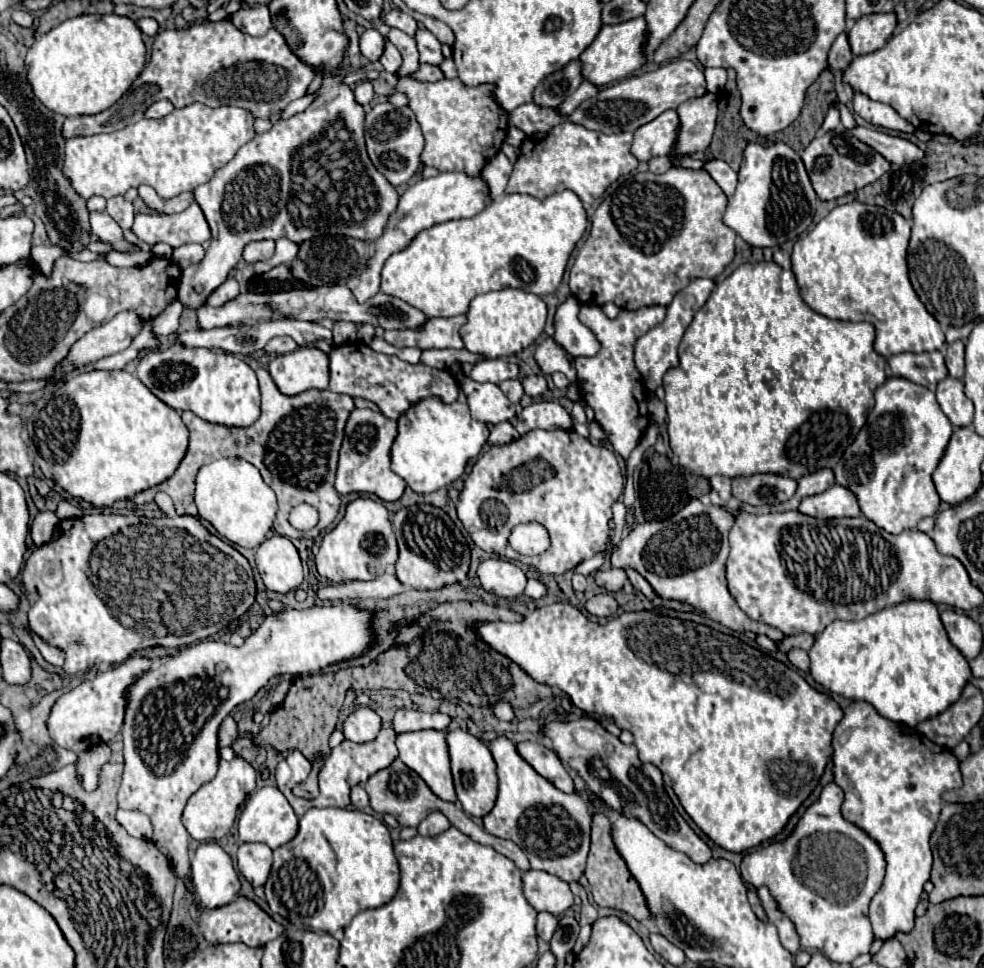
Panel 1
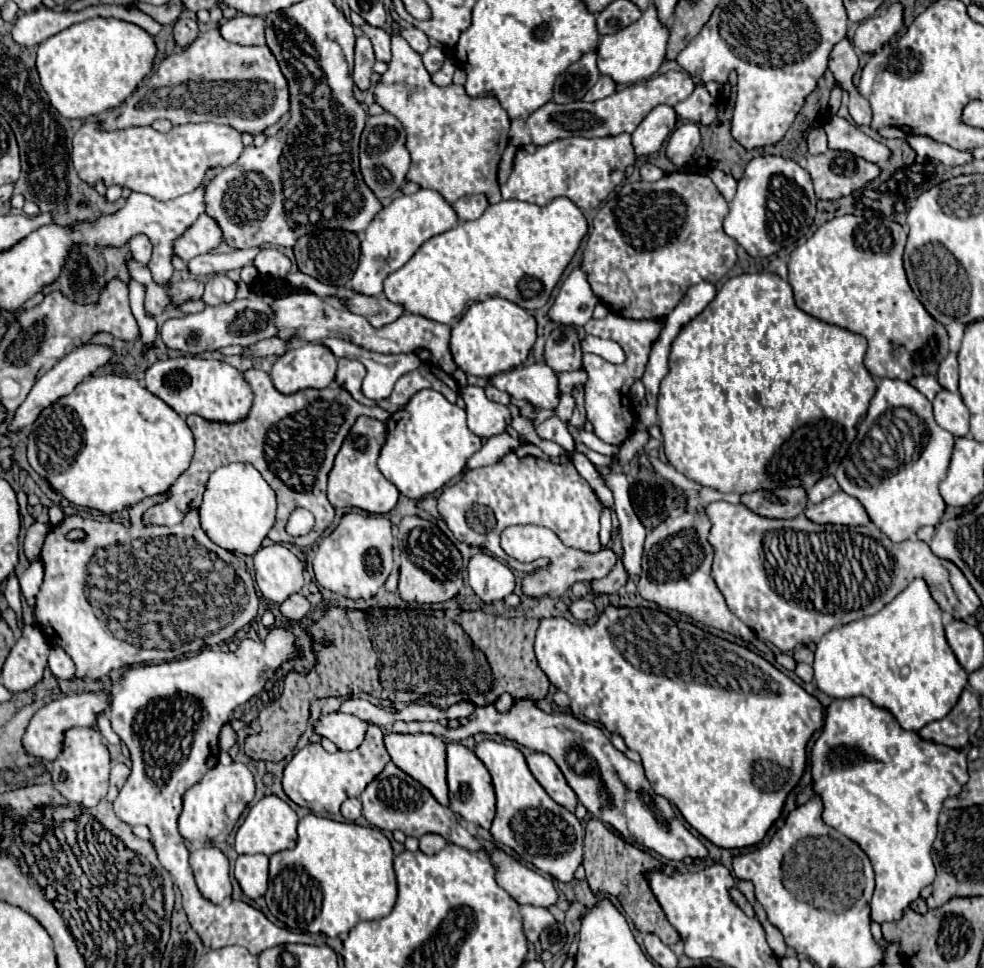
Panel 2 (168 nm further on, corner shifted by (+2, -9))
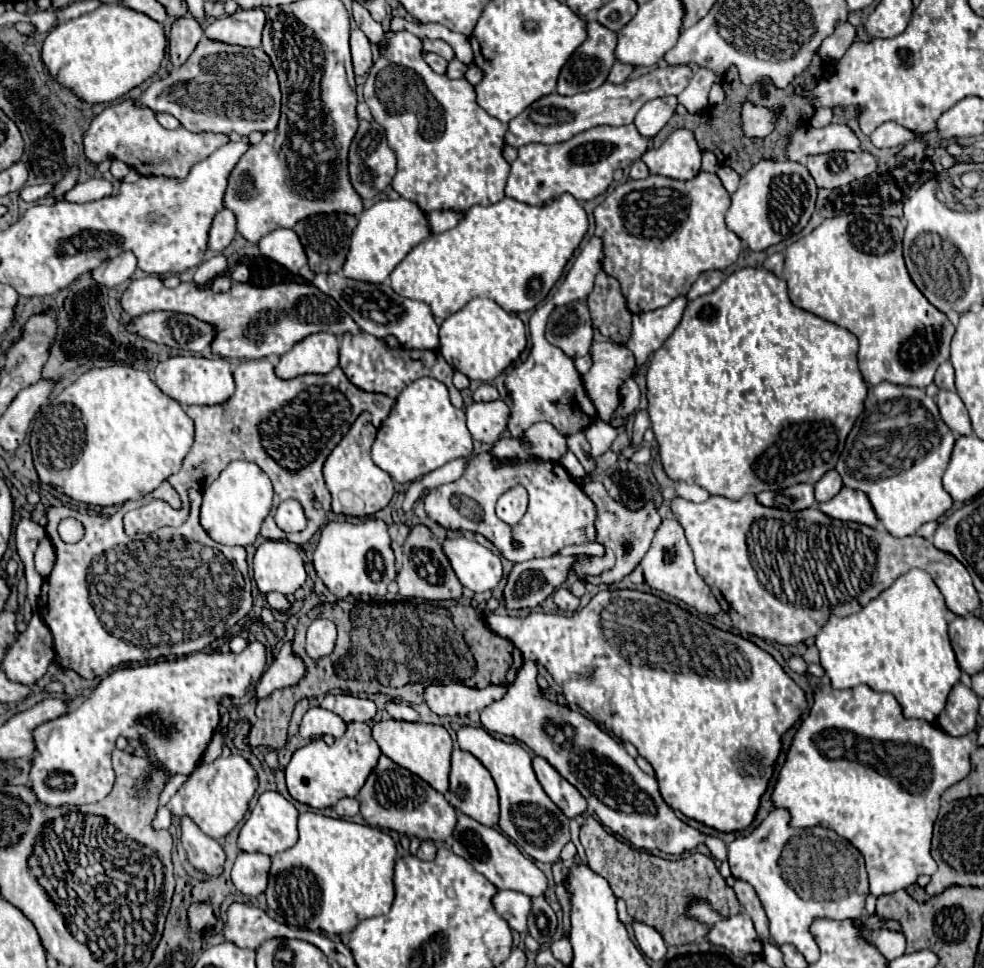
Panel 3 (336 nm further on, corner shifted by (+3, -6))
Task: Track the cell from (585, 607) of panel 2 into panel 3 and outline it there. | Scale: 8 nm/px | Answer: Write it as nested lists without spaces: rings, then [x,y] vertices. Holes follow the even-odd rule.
[[[563,587],[553,593],[553,601],[563,611],[575,611],[579,607],[579,599],[569,589],[563,589]]]

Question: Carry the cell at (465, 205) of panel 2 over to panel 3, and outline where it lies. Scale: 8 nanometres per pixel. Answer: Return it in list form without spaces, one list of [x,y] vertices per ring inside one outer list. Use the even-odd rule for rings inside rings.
[[[429,211],[429,213],[425,215],[431,233],[449,231],[451,227],[455,227],[455,225],[459,223],[461,217],[463,217],[463,215],[461,215],[461,213],[455,213],[455,211]]]

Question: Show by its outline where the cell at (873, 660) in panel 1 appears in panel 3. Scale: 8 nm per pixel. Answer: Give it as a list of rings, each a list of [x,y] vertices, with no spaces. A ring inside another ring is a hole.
[[[911,569],[897,577],[885,591],[871,599],[859,613],[847,617],[831,615],[827,625],[817,633],[817,649],[821,653],[821,665],[835,689],[849,689],[857,685],[869,685],[879,693],[893,693],[901,703],[905,717],[935,721],[943,711],[951,687],[959,681],[961,669],[947,637],[947,607],[941,591],[931,575],[923,569]]]

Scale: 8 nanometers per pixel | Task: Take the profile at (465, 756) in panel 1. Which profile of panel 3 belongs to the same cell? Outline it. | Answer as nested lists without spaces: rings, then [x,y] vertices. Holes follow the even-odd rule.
[[[455,747],[453,749],[453,763],[451,763],[451,787],[447,793],[447,801],[463,811],[465,815],[473,817],[475,821],[487,825],[487,827],[495,827],[499,821],[499,797],[497,797],[497,787],[495,781],[491,777],[491,773],[481,765],[479,759],[475,759],[471,753]]]

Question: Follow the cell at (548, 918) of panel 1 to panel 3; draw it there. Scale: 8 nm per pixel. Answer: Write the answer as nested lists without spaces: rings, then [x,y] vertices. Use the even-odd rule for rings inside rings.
[[[497,889],[491,903],[511,929],[519,933],[527,931],[527,911],[531,911],[531,897],[517,893],[517,891]]]

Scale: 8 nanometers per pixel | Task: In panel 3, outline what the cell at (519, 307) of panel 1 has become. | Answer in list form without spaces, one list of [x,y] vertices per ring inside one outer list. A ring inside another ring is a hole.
[[[471,299],[463,309],[447,317],[439,327],[439,353],[469,379],[489,383],[507,369],[525,349],[525,325],[515,313],[507,313],[491,299]]]

